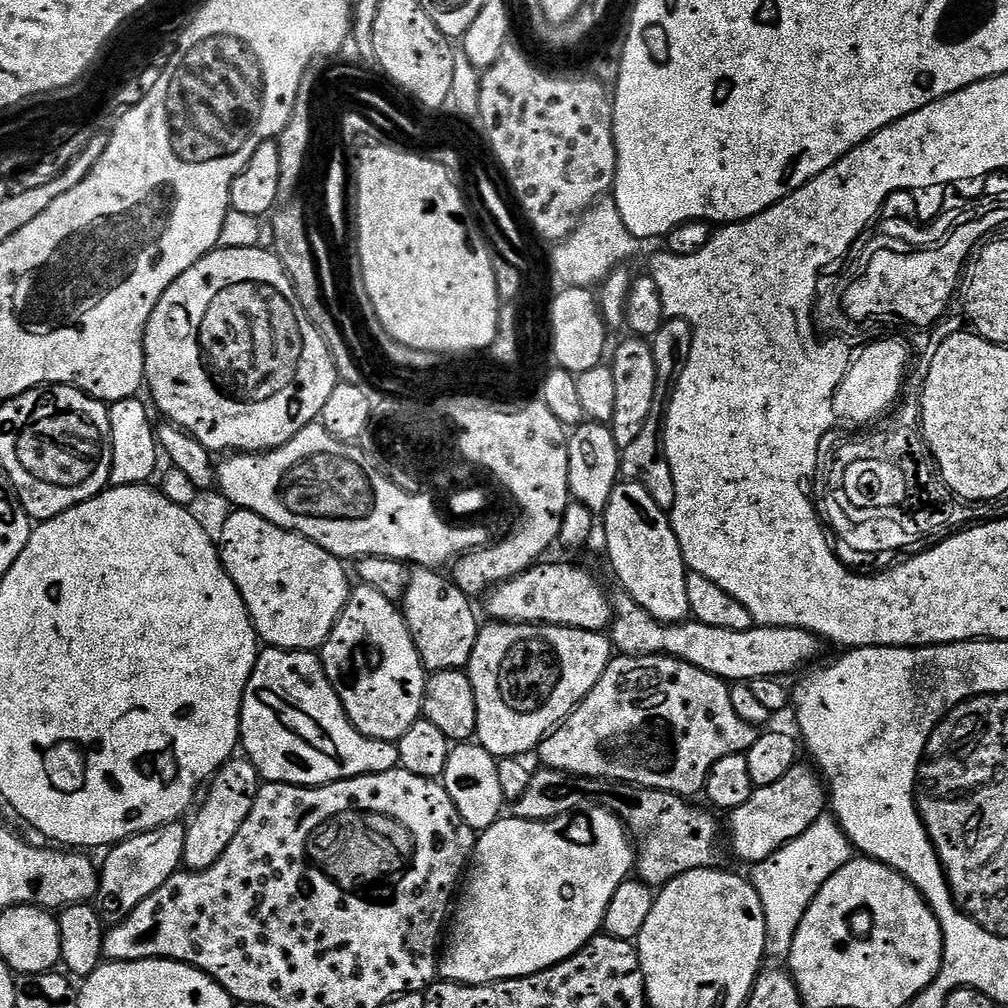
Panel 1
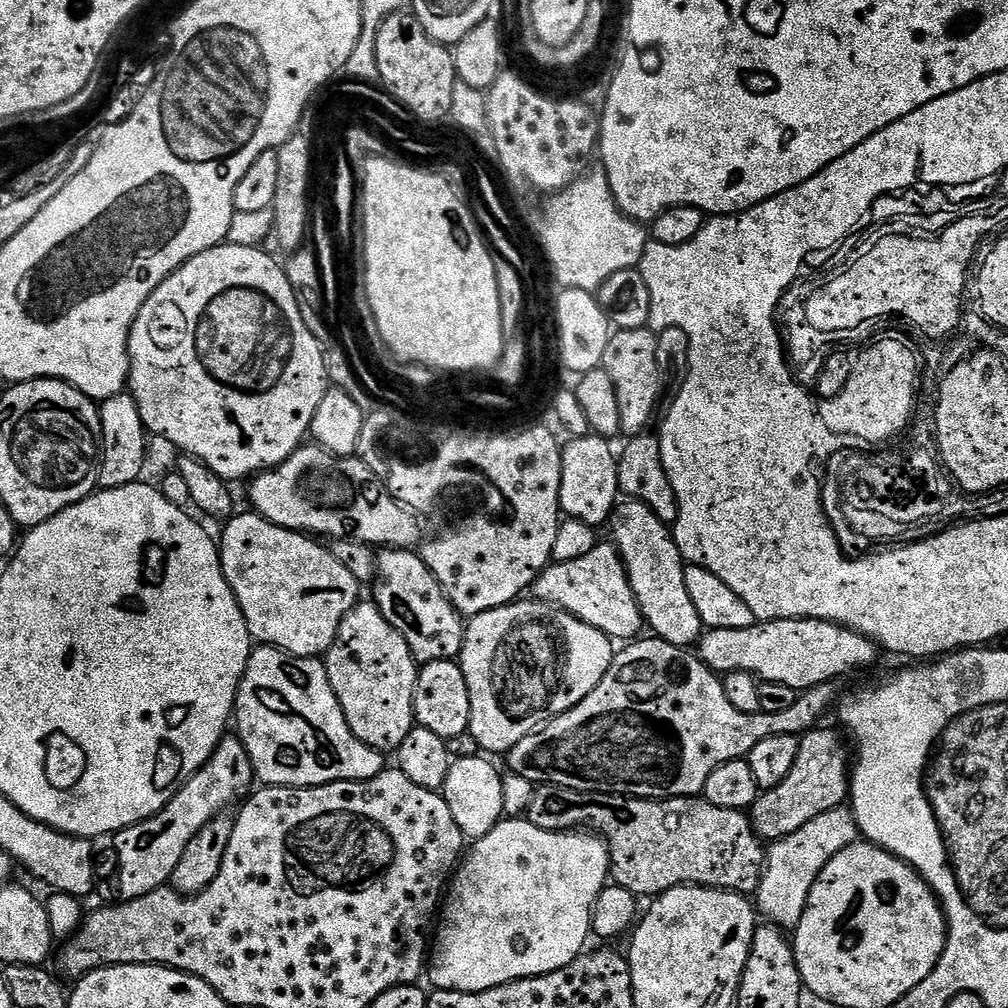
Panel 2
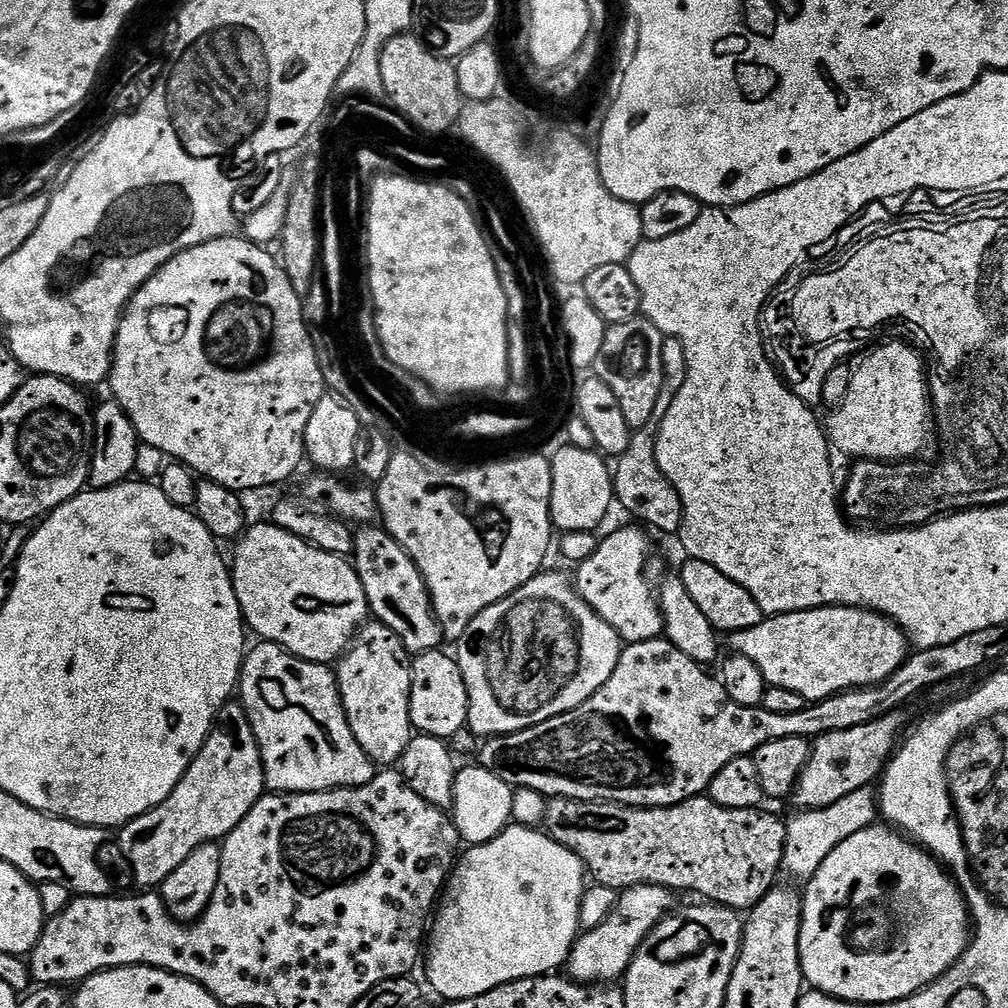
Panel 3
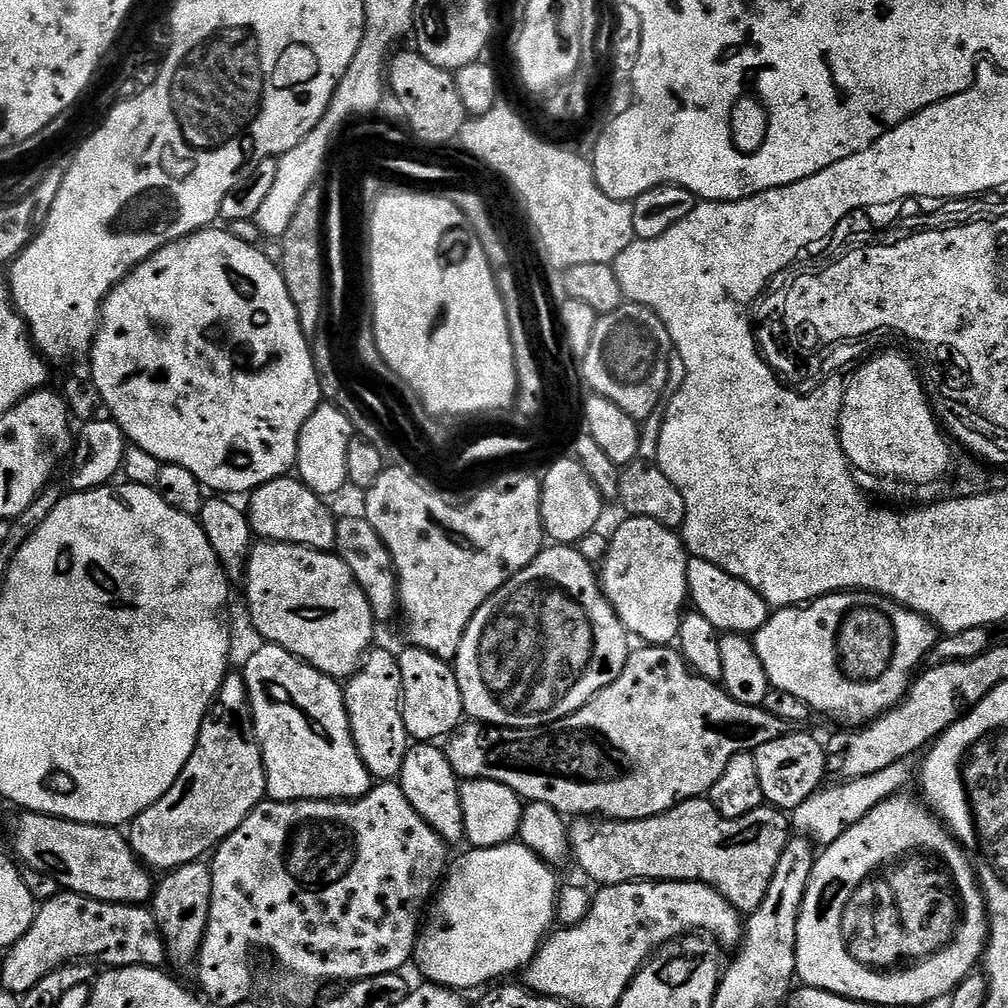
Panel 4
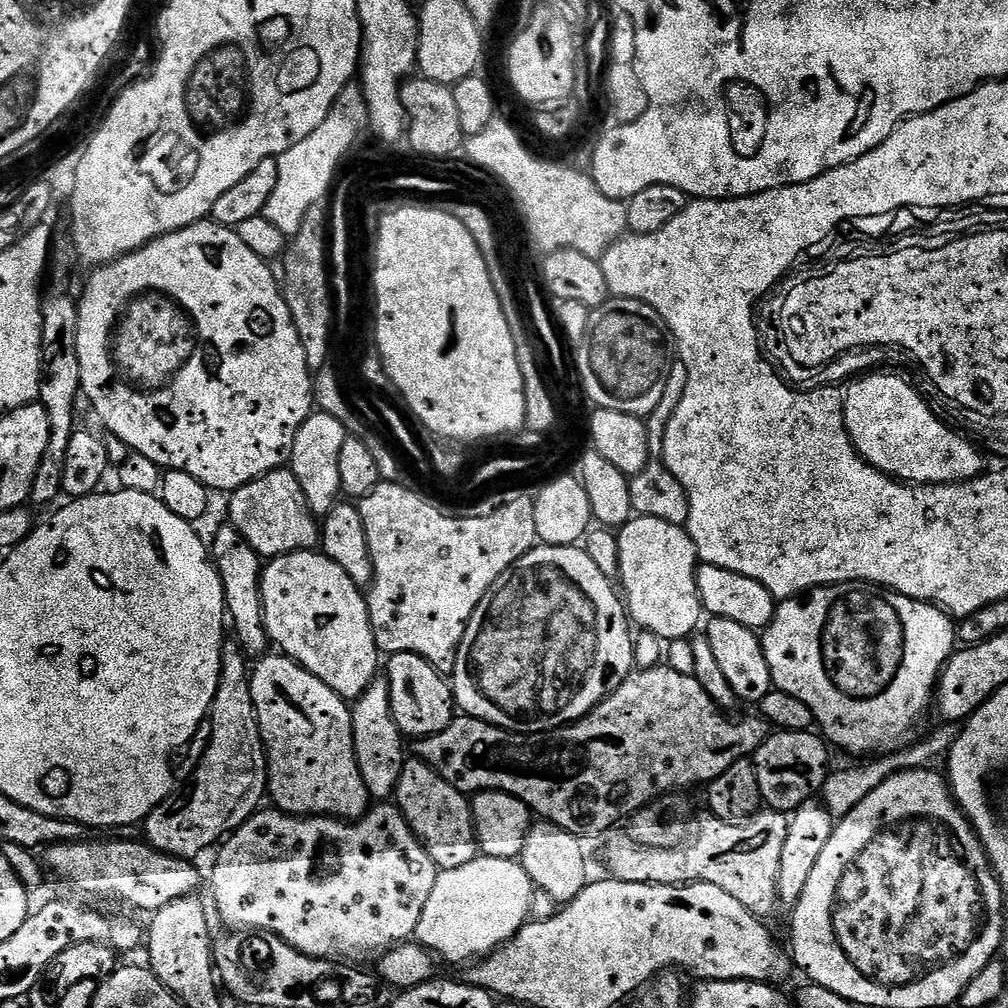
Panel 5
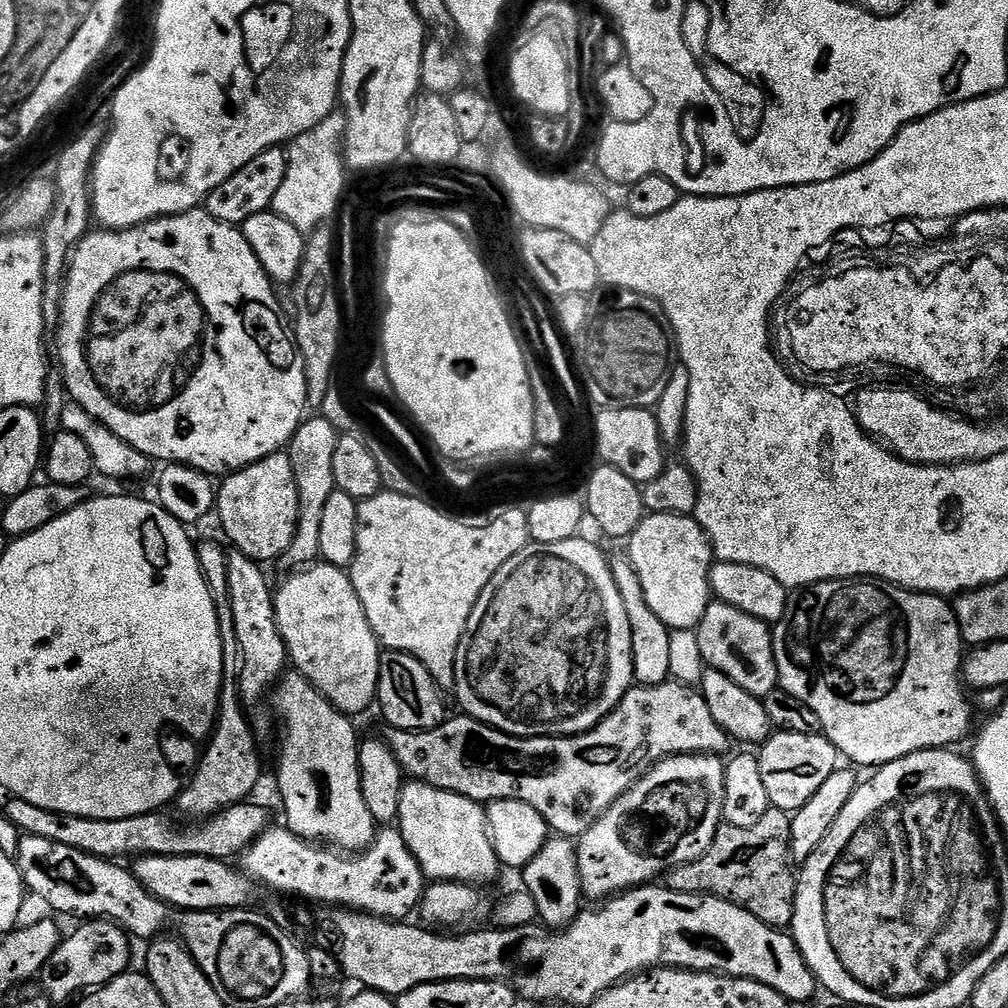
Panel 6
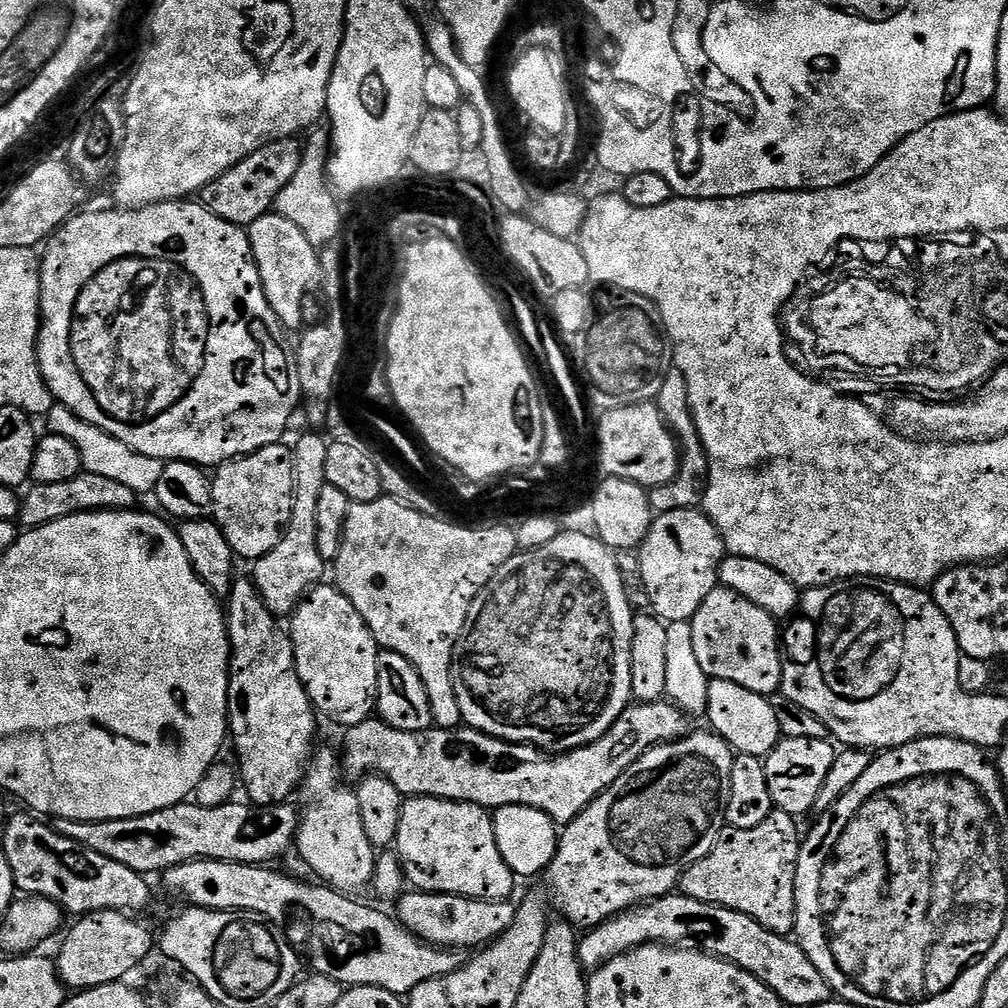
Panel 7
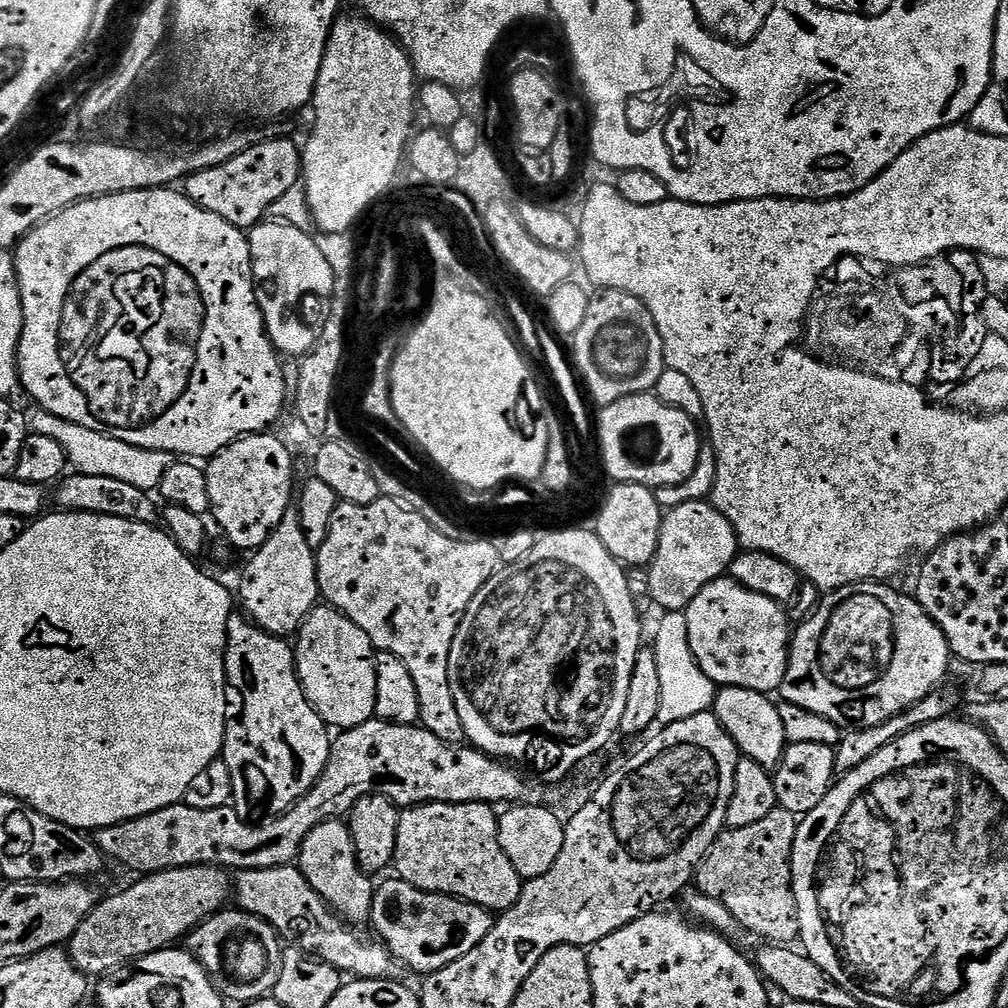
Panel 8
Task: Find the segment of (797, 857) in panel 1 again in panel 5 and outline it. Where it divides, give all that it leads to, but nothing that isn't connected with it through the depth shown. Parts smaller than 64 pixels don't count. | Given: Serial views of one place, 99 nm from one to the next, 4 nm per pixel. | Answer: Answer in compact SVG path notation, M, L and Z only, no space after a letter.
M944 722L939 726L941 728L937 732L930 733L921 744L909 743L899 750L892 750L879 758L869 759L872 761L869 764L862 765L861 768L844 768L841 772L833 771L824 781L822 789L822 802L827 806L828 811L832 813L833 817L843 818L850 814L868 794L878 786L882 786L882 782L886 782L894 774L915 768L927 768L933 763L931 760L938 759L940 755L941 759L951 749L953 742L956 741L958 728L952 722Z

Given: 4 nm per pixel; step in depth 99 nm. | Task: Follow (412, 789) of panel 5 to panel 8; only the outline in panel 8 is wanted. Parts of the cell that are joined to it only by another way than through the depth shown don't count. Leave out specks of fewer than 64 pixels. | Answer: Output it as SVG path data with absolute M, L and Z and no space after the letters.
M421 804L400 813L395 875L423 892L439 892L499 914L518 902L524 885L500 845L500 821L491 804Z

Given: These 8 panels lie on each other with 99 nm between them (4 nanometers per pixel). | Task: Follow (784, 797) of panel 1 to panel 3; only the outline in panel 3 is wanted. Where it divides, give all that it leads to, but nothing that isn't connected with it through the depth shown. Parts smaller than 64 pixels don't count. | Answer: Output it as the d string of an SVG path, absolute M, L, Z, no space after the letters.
M899 711L892 712L888 716L879 716L877 720L871 720L866 726L854 726L854 730L838 730L837 732L827 732L826 734L815 737L814 743L811 745L810 751L808 753L808 765L806 765L802 770L802 774L796 783L794 801L796 800L797 805L795 807L800 810L807 810L810 808L825 808L826 806L832 806L834 802L838 802L838 798L846 798L846 794L854 794L854 790L862 790L863 788L875 785L877 781L881 779L884 769L887 768L889 760L892 759L898 747L898 741L902 736L900 727L902 727L904 724L904 720L901 716L902 715Z

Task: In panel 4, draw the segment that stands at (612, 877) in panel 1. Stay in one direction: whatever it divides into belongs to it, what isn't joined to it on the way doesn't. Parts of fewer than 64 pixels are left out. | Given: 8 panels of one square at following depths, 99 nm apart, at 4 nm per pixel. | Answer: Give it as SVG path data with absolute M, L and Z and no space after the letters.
M519 842L499 844L493 848L472 848L455 864L456 861L447 869L438 899L431 905L416 937L414 965L427 983L442 984L453 990L483 989L496 982L491 980L499 976L519 973L535 958L542 941L557 923L558 883L552 873L555 872L553 865L547 864L541 856Z

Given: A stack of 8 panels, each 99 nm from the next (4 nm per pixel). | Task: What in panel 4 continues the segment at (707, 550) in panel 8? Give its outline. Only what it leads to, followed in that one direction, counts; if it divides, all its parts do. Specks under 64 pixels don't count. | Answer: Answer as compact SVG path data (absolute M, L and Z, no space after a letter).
M628 516L617 526L616 533L611 533L608 552L598 568L600 586L604 589L604 597L612 603L612 608L624 624L624 629L645 645L672 646L677 643L680 624L689 603L686 578L689 559L690 553L684 547L681 533L650 518Z

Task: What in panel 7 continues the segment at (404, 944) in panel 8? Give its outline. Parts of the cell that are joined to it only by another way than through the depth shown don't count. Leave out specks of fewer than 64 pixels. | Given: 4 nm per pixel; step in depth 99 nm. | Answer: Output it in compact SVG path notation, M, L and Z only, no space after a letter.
M419 890L405 891L396 906L395 915L399 923L413 932L419 940L453 950L469 950L472 946L476 948L491 943L513 924L517 909L513 901L466 899L465 896Z

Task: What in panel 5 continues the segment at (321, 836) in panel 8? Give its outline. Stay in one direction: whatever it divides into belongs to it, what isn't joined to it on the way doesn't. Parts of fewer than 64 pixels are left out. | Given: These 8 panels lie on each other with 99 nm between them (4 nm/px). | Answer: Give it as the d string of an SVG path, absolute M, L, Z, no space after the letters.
M283 654L265 655L255 661L250 672L252 697L264 750L268 754L267 795L275 807L290 816L331 816L355 822L368 811L370 797L358 770L352 745L352 709L349 701L330 690L322 678L310 674L297 660Z

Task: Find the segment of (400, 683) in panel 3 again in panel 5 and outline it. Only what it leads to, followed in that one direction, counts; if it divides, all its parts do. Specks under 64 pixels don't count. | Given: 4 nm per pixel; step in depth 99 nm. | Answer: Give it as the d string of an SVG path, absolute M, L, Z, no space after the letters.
M377 678L351 705L352 745L356 751L358 770L369 797L376 802L388 802L396 795L396 787L402 778L406 753L406 737L392 717L390 686L387 679Z

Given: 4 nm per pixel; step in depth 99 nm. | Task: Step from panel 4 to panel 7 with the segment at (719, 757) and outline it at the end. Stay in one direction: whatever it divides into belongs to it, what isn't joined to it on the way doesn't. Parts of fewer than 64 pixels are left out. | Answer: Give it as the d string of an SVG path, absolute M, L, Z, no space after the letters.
M636 702L616 719L614 726L610 726L610 730L602 734L602 738L590 742L584 748L575 748L567 754L549 754L533 748L531 744L509 744L507 740L487 736L477 728L433 726L421 732L407 732L392 728L379 718L369 718L343 733L345 736L342 772L349 781L353 780L352 782L359 782L373 774L384 776L390 782L394 782L396 789L405 798L429 796L439 800L476 804L489 810L502 806L530 806L534 810L545 812L557 825L566 826L571 820L576 820L578 814L582 814L582 810L589 808L622 773L630 766L634 766L634 762L642 758L642 754L646 754L657 744L671 744L673 740L681 740L688 735L690 731L688 724L689 717L671 702L650 704Z

